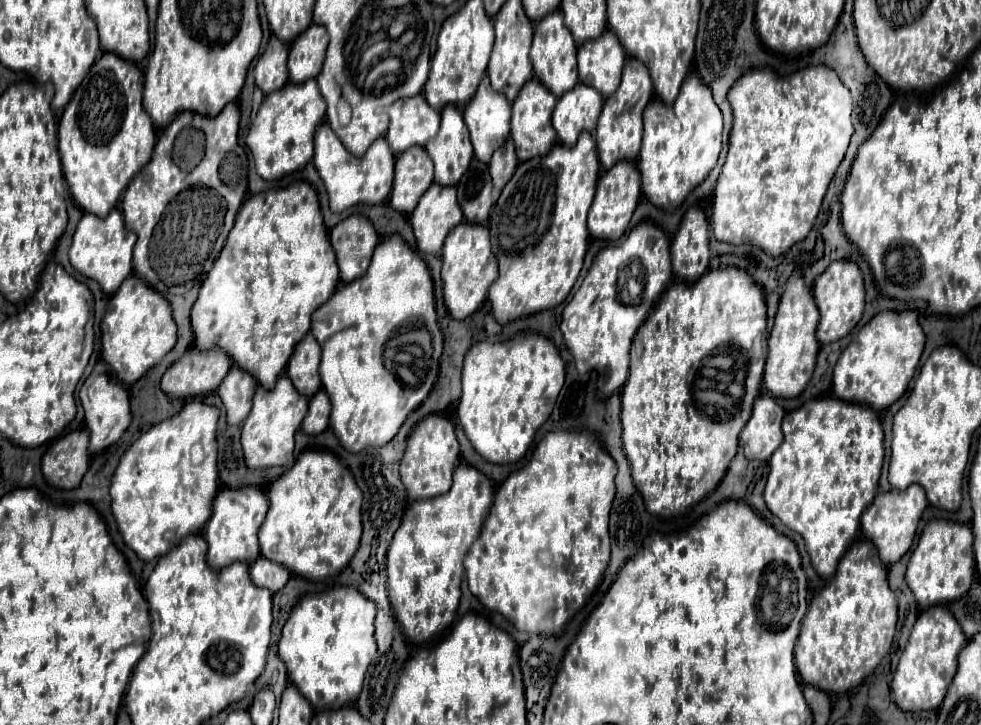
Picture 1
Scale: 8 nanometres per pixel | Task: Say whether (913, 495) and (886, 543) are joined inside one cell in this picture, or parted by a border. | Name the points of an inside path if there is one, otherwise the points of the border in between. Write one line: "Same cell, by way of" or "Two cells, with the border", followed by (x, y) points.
Same cell, by way of (909, 504), (902, 526)

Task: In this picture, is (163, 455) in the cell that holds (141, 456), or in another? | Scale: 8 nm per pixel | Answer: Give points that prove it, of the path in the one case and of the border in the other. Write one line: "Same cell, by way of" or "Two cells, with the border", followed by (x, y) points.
Same cell, by way of (152, 458)

